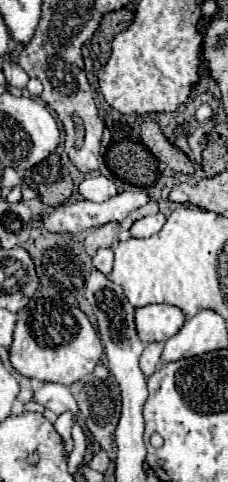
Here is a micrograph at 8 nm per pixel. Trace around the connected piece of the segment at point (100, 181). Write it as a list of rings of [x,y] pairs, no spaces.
[[[88,175],[80,181],[78,193],[88,201],[106,201],[118,193],[116,185],[102,175]]]

